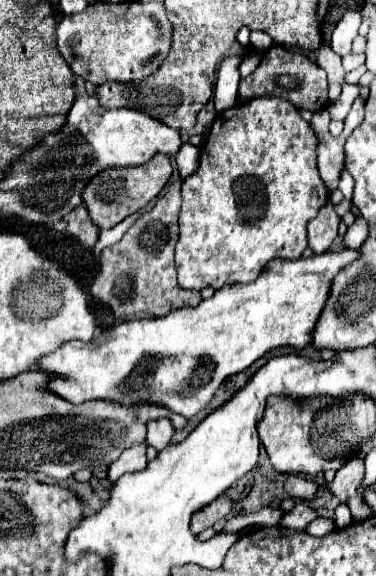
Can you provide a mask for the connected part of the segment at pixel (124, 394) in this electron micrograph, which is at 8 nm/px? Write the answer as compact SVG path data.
M347 247L297 261L275 259L253 283L223 285L223 289L215 291L211 299L203 299L197 307L177 309L165 317L123 321L91 343L69 341L41 361L43 371L57 375L57 379L51 381L47 389L71 403L83 403L89 399L109 399L121 405L153 401L189 419L209 405L213 393L229 375L245 371L253 361L265 355L265 351L285 345L295 349L307 347L311 343L317 319L327 305L335 275L357 259L359 251Z

